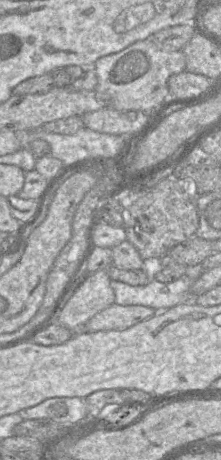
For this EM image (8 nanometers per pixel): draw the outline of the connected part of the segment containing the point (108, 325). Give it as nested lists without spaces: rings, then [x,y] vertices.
[[[114,303],[89,319],[81,330],[86,332],[125,330],[153,317],[157,313],[158,311],[155,309],[145,306],[121,306]]]

